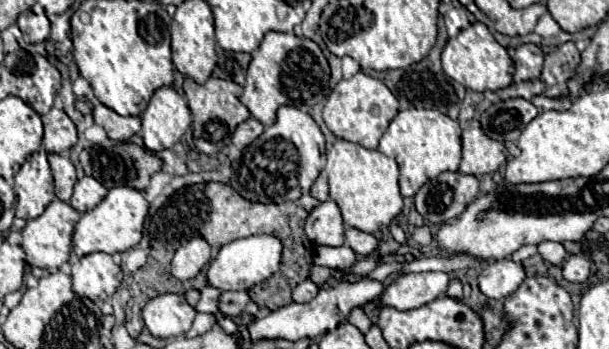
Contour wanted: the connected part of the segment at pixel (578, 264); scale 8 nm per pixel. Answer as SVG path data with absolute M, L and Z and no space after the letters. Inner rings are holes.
M577 255L567 257L561 265L563 277L571 283L585 283L589 277L589 267L591 267L591 263L585 257L577 257Z

